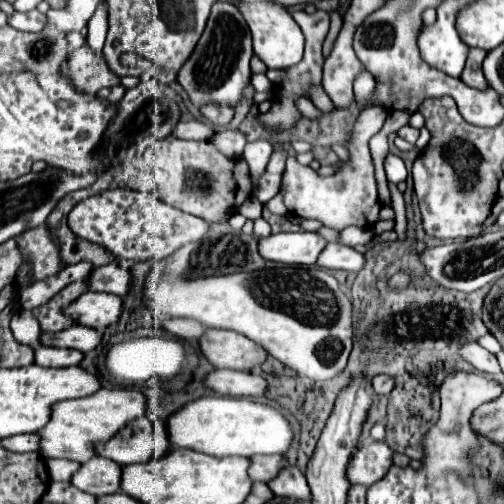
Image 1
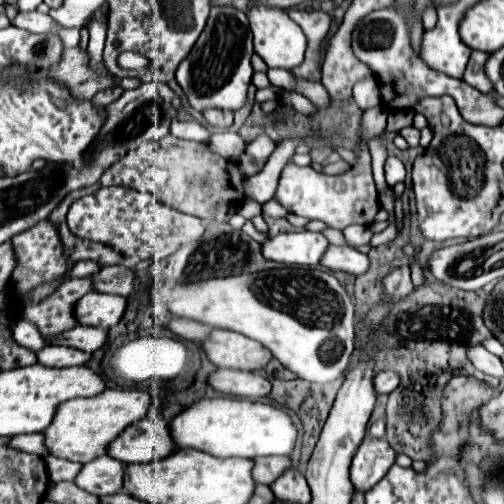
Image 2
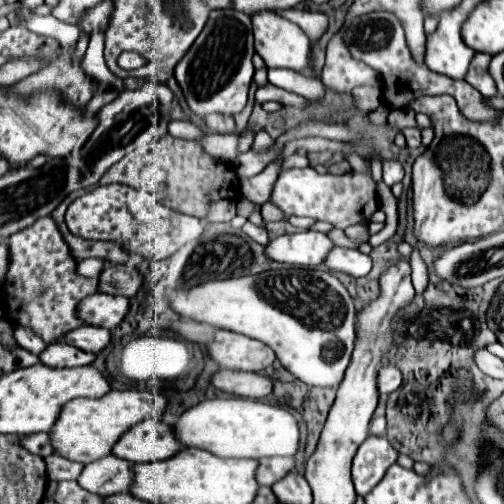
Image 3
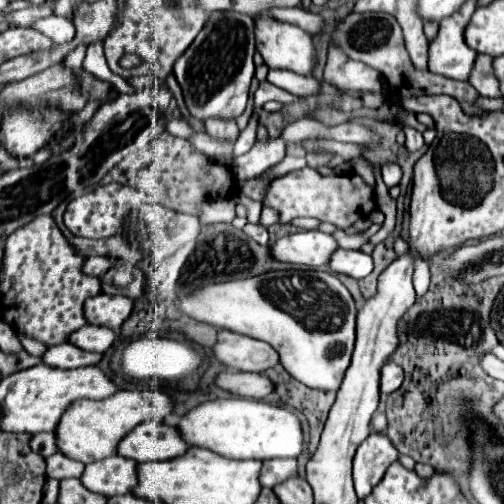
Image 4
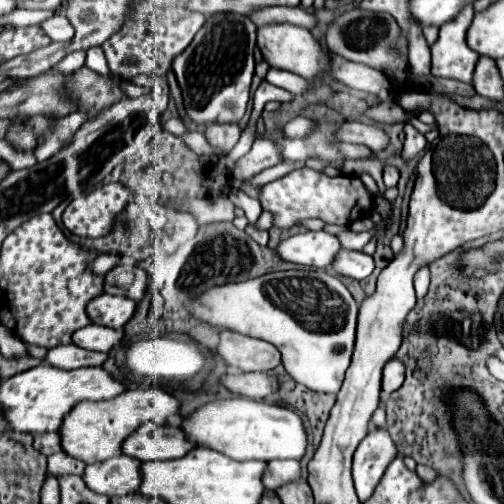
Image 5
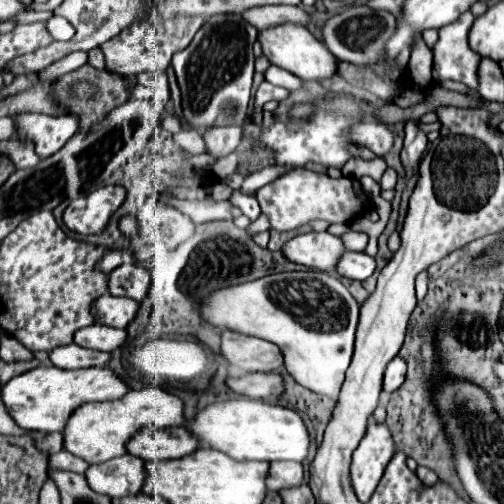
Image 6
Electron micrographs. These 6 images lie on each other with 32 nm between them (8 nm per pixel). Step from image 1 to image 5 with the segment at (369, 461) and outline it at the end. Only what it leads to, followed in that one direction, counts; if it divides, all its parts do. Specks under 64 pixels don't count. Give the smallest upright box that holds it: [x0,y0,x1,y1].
[352,424,396,502]

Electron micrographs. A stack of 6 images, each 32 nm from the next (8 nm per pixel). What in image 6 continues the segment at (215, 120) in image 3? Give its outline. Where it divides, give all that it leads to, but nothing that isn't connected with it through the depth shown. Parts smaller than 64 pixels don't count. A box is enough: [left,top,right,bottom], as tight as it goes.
[204,128,242,160]

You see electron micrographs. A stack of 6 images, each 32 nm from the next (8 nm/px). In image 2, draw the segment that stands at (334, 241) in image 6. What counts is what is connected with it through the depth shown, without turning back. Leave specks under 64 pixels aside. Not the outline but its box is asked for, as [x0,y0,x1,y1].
[262,232,330,266]

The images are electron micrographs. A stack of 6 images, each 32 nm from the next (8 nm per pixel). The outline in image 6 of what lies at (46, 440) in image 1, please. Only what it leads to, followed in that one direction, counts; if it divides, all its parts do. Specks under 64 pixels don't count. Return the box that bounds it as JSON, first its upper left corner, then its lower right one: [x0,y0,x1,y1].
[64,386,184,464]

